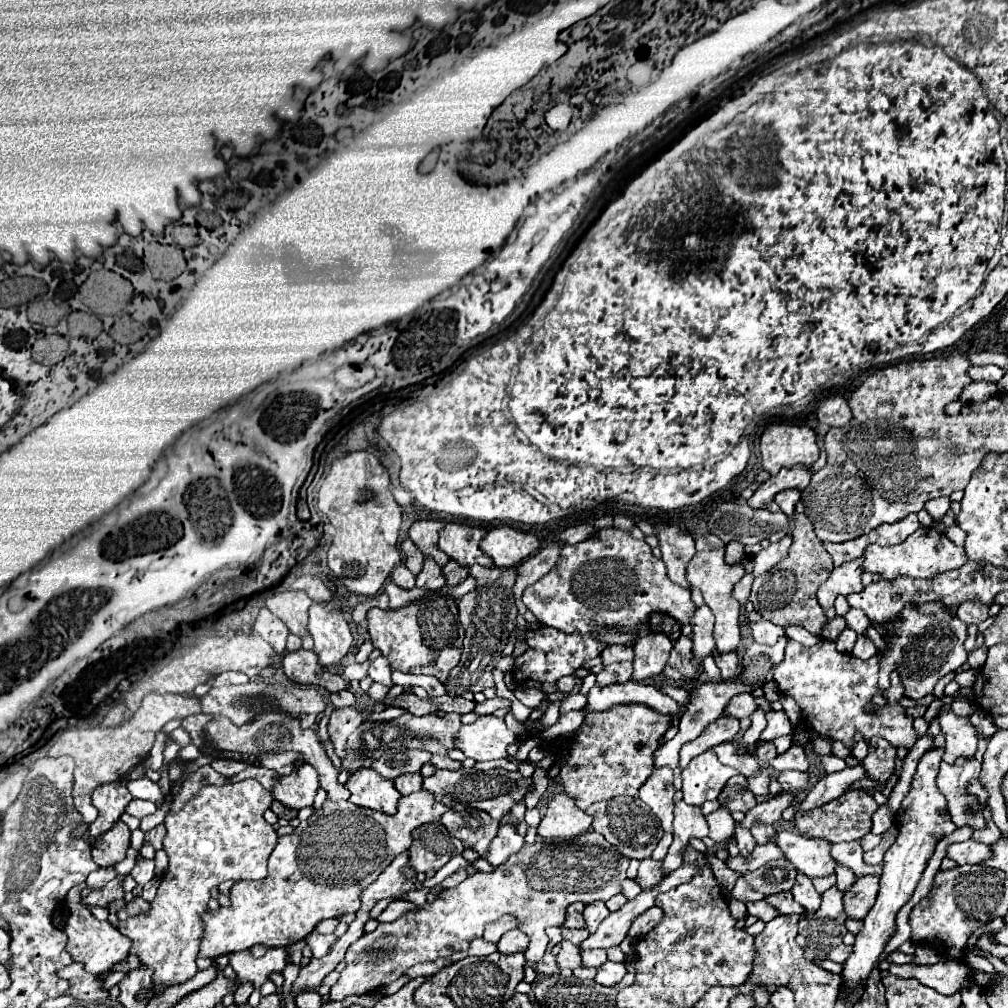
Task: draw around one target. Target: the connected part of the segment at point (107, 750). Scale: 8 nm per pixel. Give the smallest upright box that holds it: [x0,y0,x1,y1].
[49,695,201,825]

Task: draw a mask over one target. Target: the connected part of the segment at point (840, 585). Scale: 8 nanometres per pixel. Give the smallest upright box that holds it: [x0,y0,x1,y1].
[817,557,863,609]

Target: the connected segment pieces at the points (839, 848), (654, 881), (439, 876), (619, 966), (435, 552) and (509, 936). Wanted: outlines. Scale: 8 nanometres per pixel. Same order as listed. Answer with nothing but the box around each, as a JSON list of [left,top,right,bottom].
[[831,841,881,875],[635,857,665,889],[422,855,477,889],[595,961,627,987],[409,519,449,567],[497,929,527,955]]

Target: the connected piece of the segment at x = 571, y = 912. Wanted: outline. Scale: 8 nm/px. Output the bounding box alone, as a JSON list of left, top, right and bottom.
[563,903,585,929]

